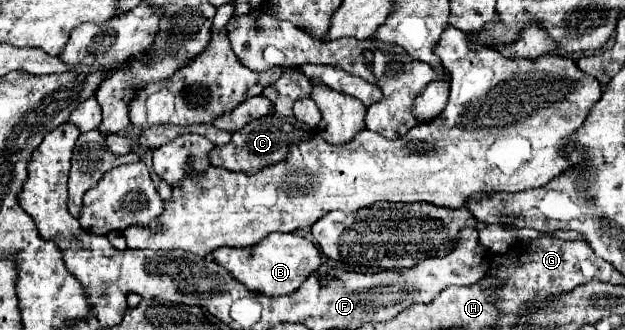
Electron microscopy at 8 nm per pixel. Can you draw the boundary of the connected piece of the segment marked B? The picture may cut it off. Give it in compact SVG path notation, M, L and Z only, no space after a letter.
M270 233L260 243L246 249L218 247L212 253L212 259L230 271L230 275L246 285L252 293L266 297L282 297L296 291L320 267L320 253L316 245L294 233Z

